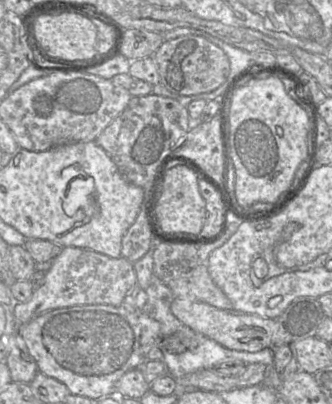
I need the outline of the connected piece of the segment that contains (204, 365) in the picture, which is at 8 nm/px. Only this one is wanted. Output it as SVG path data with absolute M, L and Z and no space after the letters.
M204 338L194 349L188 349L182 353L173 353L158 341L158 347L161 349L164 362L168 367L169 374L173 378L181 378L189 373L202 369L214 369L215 367L233 361L243 361L238 359L239 354L258 355L265 351L273 351L274 347L267 347L259 352L240 352L228 349L210 338Z

